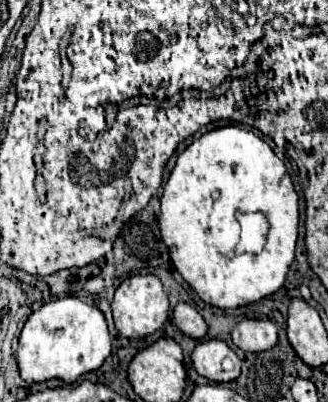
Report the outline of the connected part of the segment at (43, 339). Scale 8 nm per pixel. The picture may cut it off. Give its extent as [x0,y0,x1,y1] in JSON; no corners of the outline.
[16,297,112,383]

